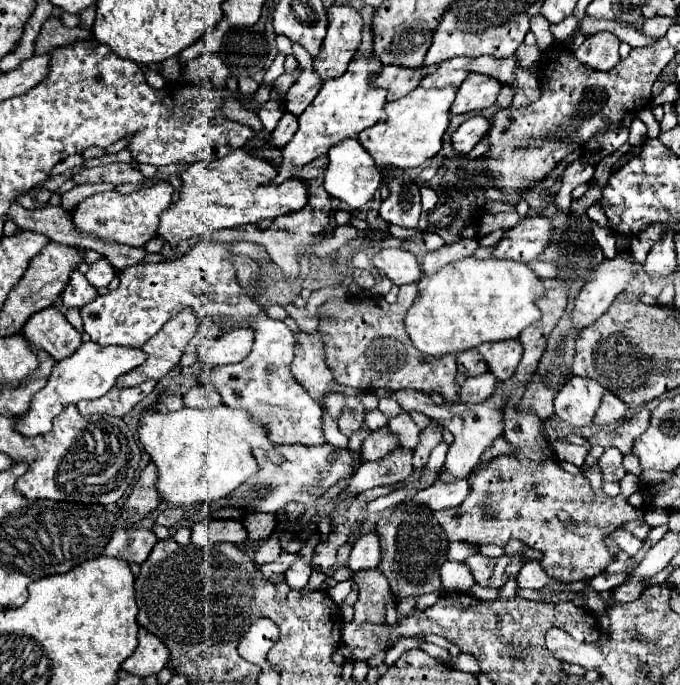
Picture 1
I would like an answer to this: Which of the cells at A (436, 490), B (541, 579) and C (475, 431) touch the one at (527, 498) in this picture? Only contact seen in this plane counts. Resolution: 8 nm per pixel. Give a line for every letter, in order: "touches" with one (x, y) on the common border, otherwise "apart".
A: touches (463, 499)
B: touches (550, 573)
C: touches (504, 414)

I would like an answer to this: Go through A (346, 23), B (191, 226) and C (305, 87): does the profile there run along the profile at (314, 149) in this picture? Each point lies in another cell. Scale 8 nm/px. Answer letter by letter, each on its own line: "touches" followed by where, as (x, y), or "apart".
A: touches (341, 73)
B: touches (280, 182)
C: touches (313, 99)

